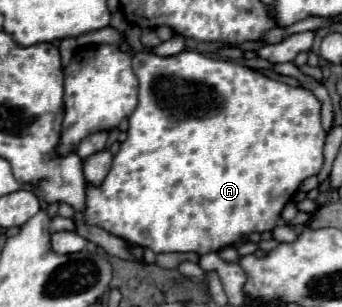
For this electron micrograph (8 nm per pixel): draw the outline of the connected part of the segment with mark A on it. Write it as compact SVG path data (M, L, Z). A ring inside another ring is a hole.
M182 51L172 57L160 57L154 53L134 53L132 55L132 69L138 77L140 91L138 91L138 107L128 119L128 139L120 145L118 155L112 161L112 169L106 175L100 187L88 185L88 205L84 213L76 213L80 221L98 225L112 235L128 239L140 247L150 247L154 253L168 253L168 251L194 251L198 255L220 251L232 243L242 243L244 235L248 233L262 233L272 231L276 227L276 219L280 217L284 205L296 195L300 183L316 175L322 169L322 147L326 139L326 131L320 123L320 101L314 97L310 89L292 87L282 81L270 79L260 75L244 65L224 61L224 59L210 59L196 51Z

